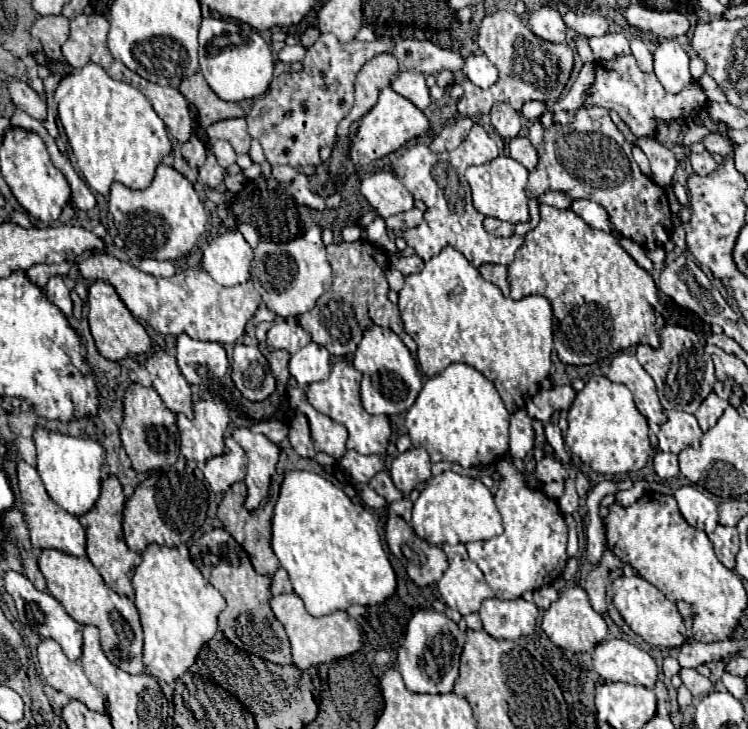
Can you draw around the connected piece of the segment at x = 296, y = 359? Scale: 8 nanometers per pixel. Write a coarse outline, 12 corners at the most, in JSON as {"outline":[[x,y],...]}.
{"outline":[[309,343],[289,359],[299,387],[325,381],[331,359],[323,345]]}

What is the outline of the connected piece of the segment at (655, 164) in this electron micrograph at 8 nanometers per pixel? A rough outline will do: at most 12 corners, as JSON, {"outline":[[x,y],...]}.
{"outline":[[649,137],[637,145],[651,163],[655,183],[669,185],[677,169],[671,149]]}

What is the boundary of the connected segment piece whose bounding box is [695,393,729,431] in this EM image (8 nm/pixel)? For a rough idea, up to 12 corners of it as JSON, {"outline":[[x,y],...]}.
{"outline":[[711,393],[695,417],[703,431],[711,429],[723,411],[727,399]]}

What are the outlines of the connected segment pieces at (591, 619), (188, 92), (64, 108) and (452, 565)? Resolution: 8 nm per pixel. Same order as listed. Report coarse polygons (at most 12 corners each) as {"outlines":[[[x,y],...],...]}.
{"outlines":[[[567,587],[541,629],[563,651],[591,651],[607,637],[585,589]],[[201,73],[179,91],[199,113],[201,127],[245,115],[239,103],[219,99]],[[95,63],[59,121],[90,189],[147,189],[171,153],[137,87]],[[444,544],[441,599],[469,615],[493,597],[465,545]]]}

